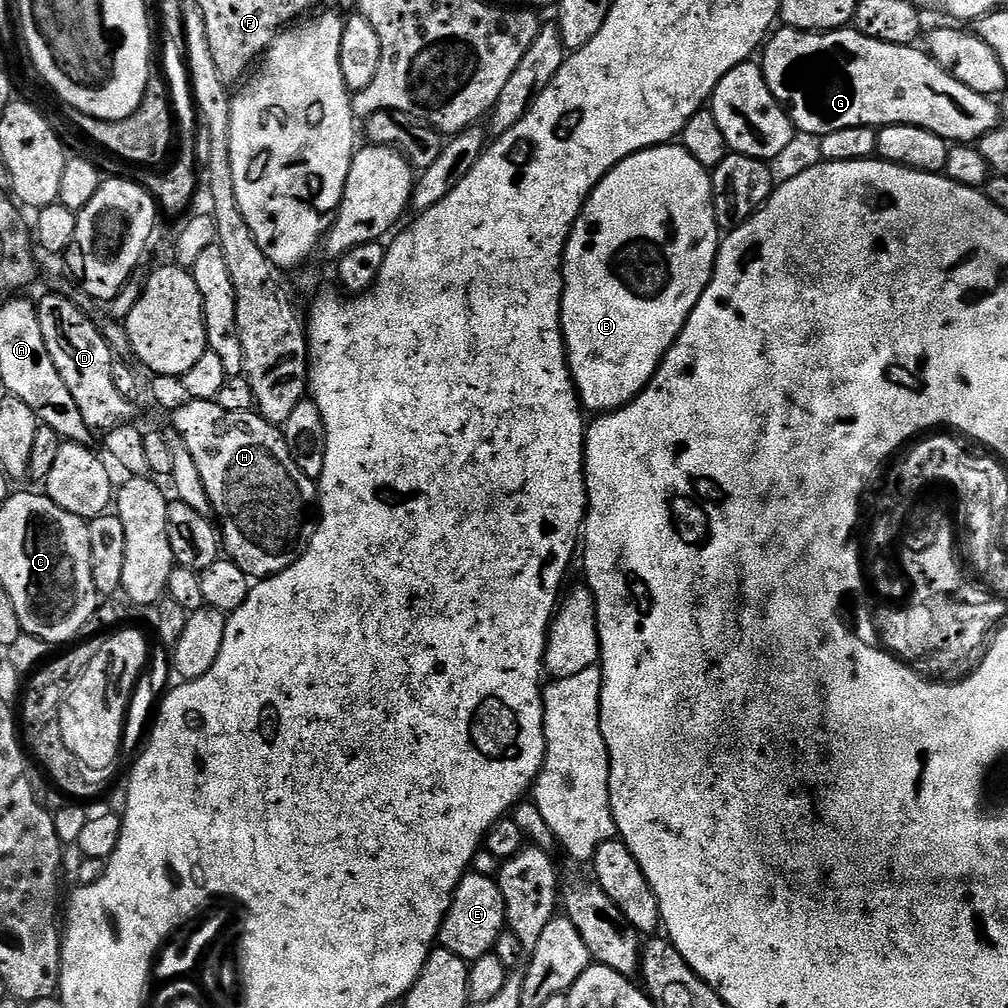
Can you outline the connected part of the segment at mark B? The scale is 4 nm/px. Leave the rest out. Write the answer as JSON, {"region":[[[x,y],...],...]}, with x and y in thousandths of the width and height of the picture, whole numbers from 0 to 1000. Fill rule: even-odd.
{"region":[[[674,142],[655,143],[652,147],[642,147],[621,156],[613,165],[603,170],[592,181],[590,188],[583,194],[583,199],[577,204],[573,216],[563,233],[563,242],[560,246],[560,295],[558,295],[558,312],[556,326],[560,329],[560,342],[563,348],[563,365],[567,368],[567,377],[571,380],[571,392],[576,402],[584,410],[602,411],[618,405],[643,380],[659,358],[659,352],[679,326],[679,320],[685,315],[692,296],[700,288],[710,263],[710,251],[714,249],[716,228],[710,223],[708,200],[706,199],[706,177],[703,168],[697,167]]]}

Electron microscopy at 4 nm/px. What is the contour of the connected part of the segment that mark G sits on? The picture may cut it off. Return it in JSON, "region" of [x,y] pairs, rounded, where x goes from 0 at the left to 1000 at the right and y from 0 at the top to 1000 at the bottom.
{"region":[[[781,26],[773,28],[759,41],[754,56],[754,64],[765,92],[775,104],[781,107],[787,126],[795,134],[800,133],[807,135],[807,137],[813,137],[826,132],[828,129],[839,129],[839,125],[855,125],[857,123],[861,127],[872,129],[884,123],[898,123],[899,125],[911,125],[915,129],[923,129],[941,141],[970,141],[982,129],[993,126],[992,107],[988,104],[991,102],[985,96],[966,93],[966,89],[962,89],[962,85],[954,85],[954,81],[950,81],[950,77],[946,77],[941,71],[935,69],[935,65],[931,65],[931,62],[927,62],[920,51],[913,49],[912,52],[912,47],[871,42],[867,38],[859,38],[859,34],[855,34],[850,28],[844,26],[829,28],[823,32],[792,31],[791,28]]]}

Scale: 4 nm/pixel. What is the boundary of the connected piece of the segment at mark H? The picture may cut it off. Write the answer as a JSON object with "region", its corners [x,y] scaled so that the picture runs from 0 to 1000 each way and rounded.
{"region":[[[188,397],[186,403],[170,410],[169,417],[171,417],[170,424],[179,432],[181,438],[185,438],[185,446],[188,446],[188,454],[192,454],[192,462],[196,464],[196,470],[200,472],[200,482],[204,484],[204,490],[210,503],[210,512],[216,521],[220,544],[225,555],[232,557],[248,573],[271,571],[287,563],[298,553],[299,548],[305,545],[306,537],[310,535],[312,509],[315,504],[315,488],[311,477],[306,476],[304,470],[300,470],[300,466],[296,466],[296,462],[292,462],[292,454],[288,454],[288,446],[282,438],[281,428],[275,422],[262,416],[253,407],[249,409],[229,409],[228,407],[220,407],[220,403],[216,403],[208,397]]]}

